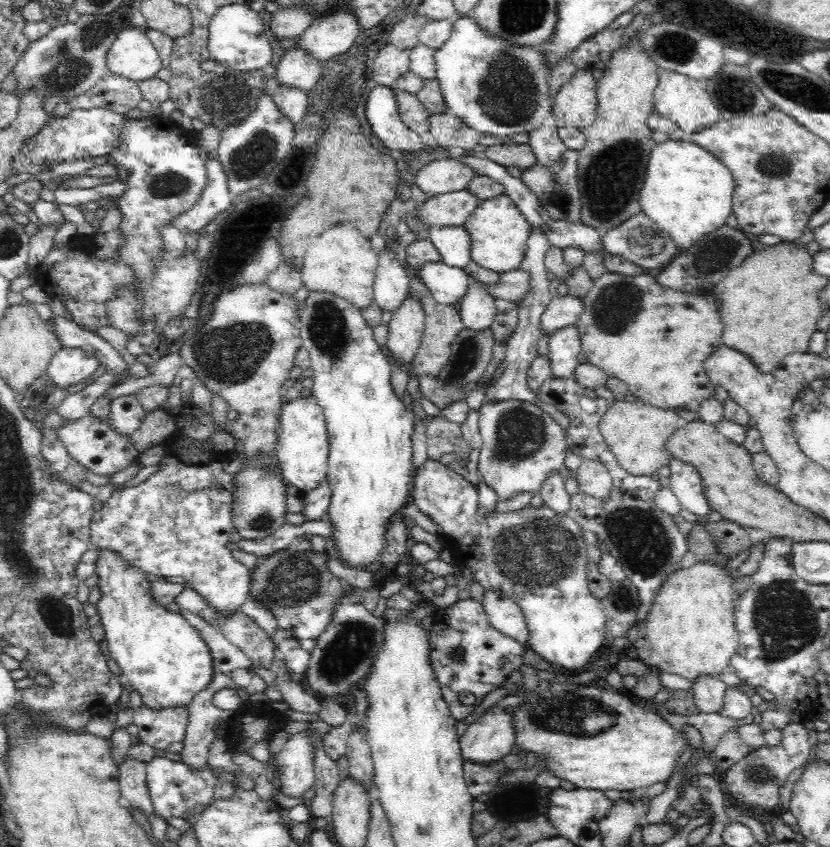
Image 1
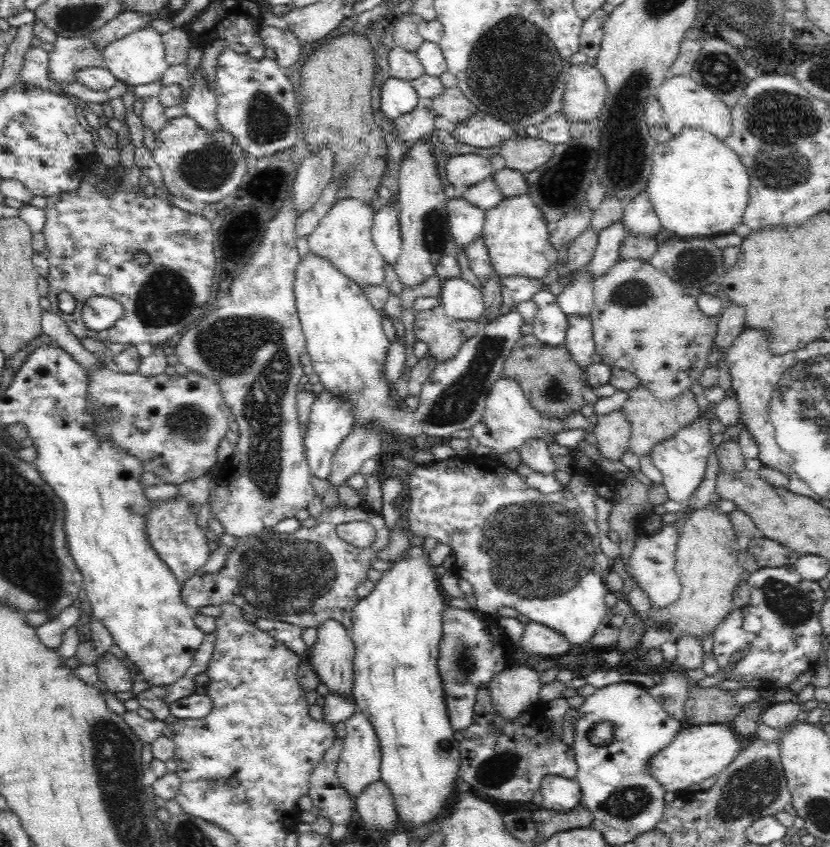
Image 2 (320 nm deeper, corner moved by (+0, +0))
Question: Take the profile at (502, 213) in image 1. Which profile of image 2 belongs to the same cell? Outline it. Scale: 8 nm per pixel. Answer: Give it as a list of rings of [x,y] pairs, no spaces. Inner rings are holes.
[[[529,195],[505,199],[494,210],[486,211],[483,238],[494,272],[502,279],[522,276],[547,281],[549,269],[559,260],[549,241],[551,227]]]

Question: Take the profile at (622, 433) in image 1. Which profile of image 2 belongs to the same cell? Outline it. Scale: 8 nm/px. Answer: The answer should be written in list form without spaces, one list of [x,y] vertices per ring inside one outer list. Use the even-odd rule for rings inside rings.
[[[644,385],[638,386],[627,391],[628,397],[624,402],[624,414],[627,422],[631,424],[631,436],[629,438],[629,447],[634,454],[639,457],[644,454],[650,454],[650,450],[658,444],[664,442],[666,438],[672,438],[680,428],[695,422],[701,414],[701,409],[697,403],[695,394],[690,388],[683,390],[682,393],[676,394],[672,401],[660,401],[653,396]]]

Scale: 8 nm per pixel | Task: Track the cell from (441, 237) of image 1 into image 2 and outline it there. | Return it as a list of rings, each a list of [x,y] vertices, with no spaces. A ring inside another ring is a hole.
[[[463,197],[448,199],[446,211],[455,240],[455,250],[466,248],[480,232],[483,232],[485,212],[470,205]]]

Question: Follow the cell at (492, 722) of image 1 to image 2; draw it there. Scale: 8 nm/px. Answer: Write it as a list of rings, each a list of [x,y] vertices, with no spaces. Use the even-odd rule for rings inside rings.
[[[510,660],[509,666],[492,678],[488,691],[495,712],[511,721],[540,701],[538,692],[542,687],[538,672],[527,665]]]

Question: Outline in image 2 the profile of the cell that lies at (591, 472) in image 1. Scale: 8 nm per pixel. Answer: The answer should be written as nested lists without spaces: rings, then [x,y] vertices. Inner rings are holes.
[[[624,406],[609,414],[598,416],[593,428],[597,440],[597,448],[604,458],[619,460],[620,456],[629,446],[631,424],[625,418]]]

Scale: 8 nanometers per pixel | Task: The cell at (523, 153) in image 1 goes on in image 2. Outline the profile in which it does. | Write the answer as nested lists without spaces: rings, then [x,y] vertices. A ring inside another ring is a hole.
[[[532,131],[524,138],[513,137],[502,143],[501,147],[500,155],[506,159],[506,167],[522,174],[534,172],[548,164],[556,150],[556,144],[540,139]]]

